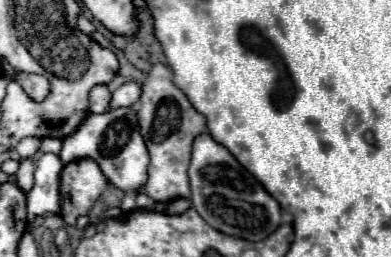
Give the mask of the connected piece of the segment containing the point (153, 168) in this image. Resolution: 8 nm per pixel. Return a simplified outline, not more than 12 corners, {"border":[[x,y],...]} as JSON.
{"border":[[166,65],[142,83],[140,133],[150,151],[138,193],[190,197],[188,165],[206,119]]}

